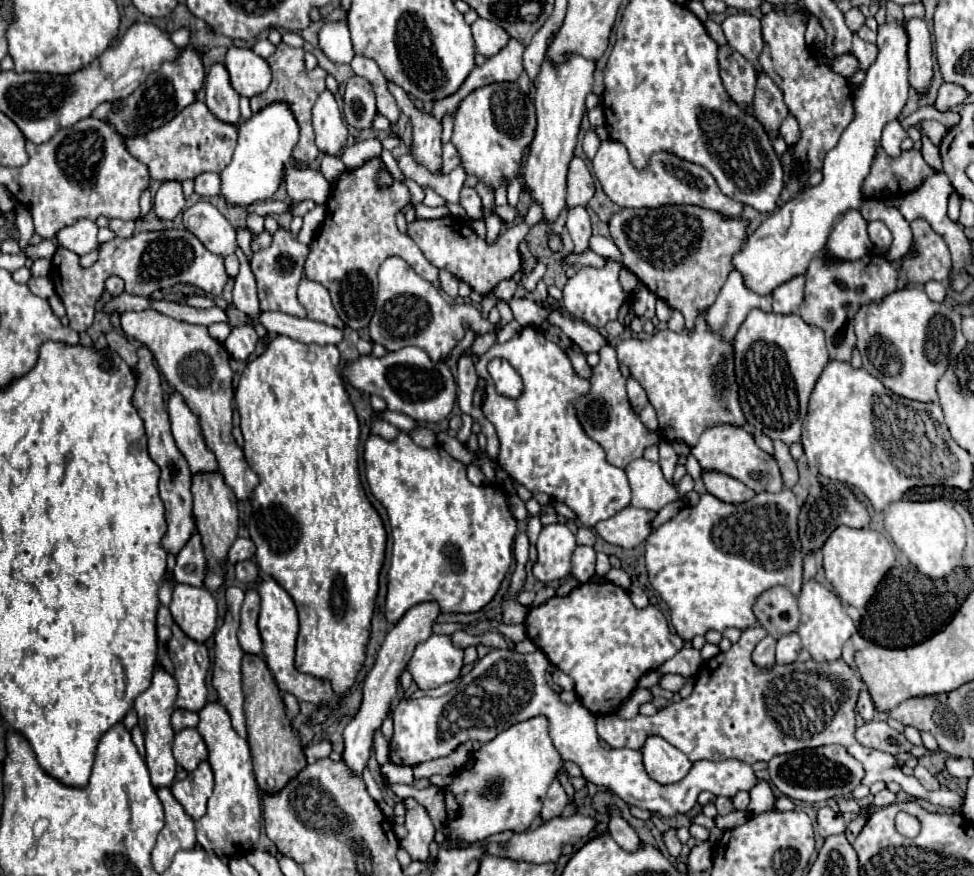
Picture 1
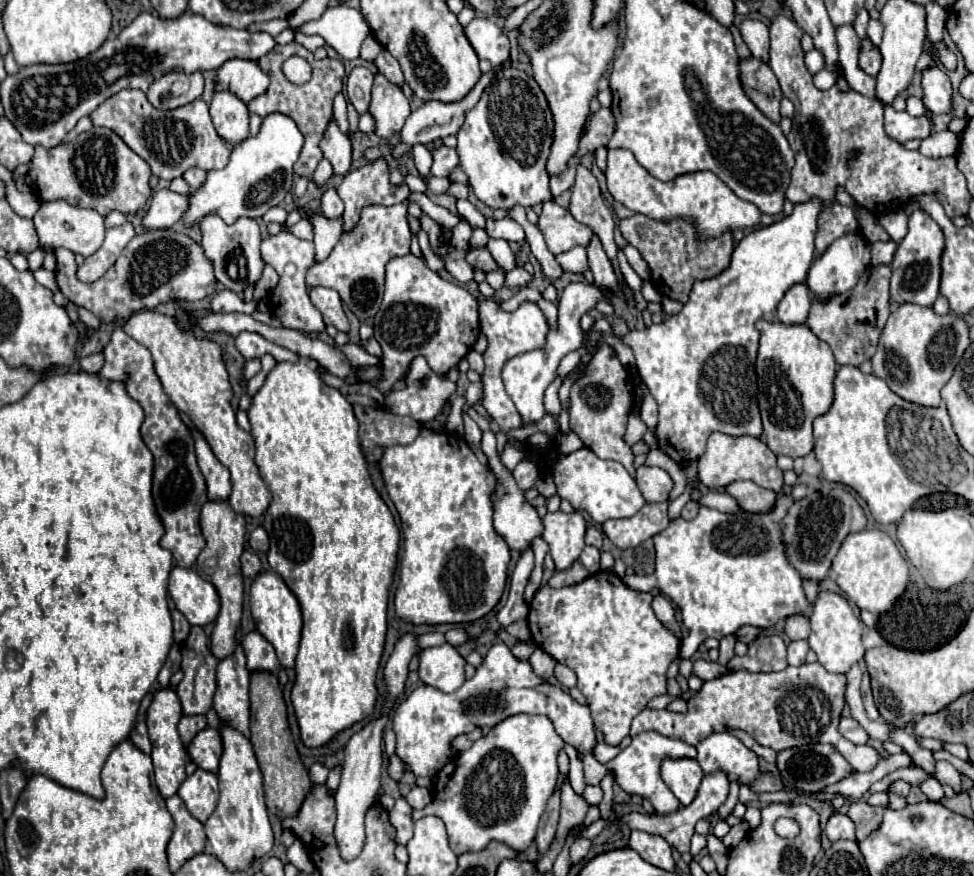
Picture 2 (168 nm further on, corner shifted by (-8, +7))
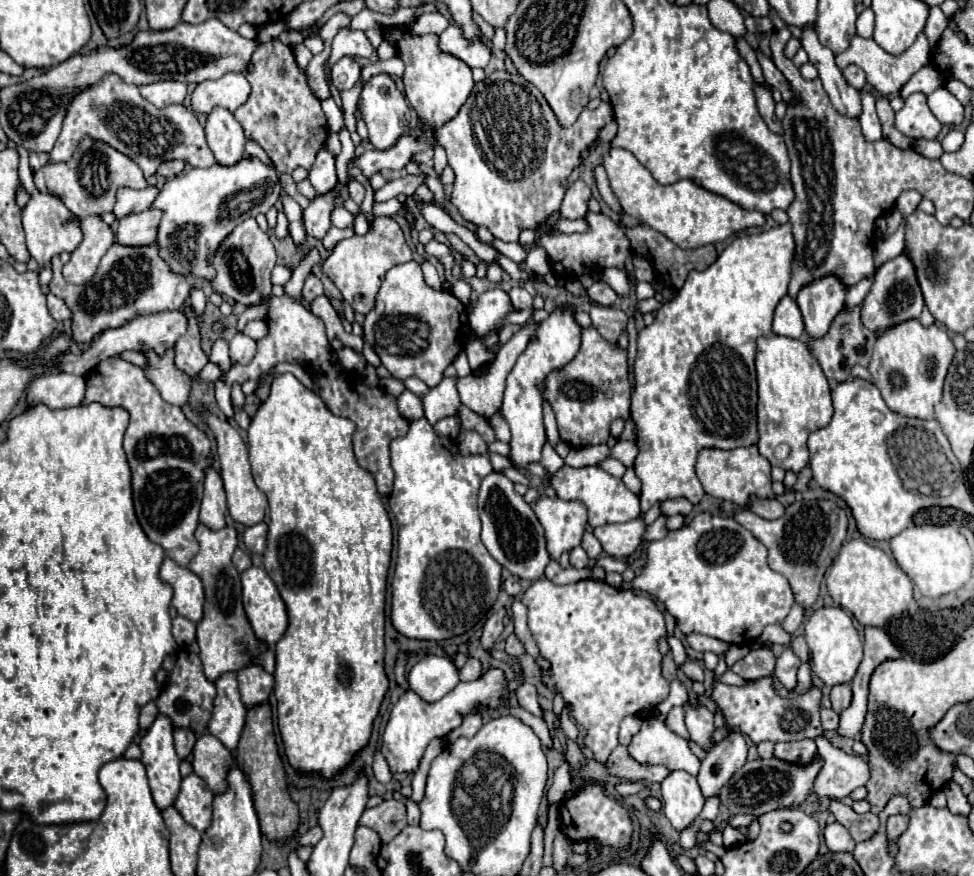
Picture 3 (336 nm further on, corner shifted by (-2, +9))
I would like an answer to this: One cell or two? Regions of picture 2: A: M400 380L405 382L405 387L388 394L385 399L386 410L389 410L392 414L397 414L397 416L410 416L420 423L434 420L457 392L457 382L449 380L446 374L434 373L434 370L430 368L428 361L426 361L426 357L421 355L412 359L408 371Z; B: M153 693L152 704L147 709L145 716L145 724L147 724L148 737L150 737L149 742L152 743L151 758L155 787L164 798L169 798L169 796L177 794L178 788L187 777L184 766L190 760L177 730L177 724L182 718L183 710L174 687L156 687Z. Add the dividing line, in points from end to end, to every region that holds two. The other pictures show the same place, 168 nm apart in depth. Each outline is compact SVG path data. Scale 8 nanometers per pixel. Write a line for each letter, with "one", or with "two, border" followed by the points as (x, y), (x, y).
A: one
B: one

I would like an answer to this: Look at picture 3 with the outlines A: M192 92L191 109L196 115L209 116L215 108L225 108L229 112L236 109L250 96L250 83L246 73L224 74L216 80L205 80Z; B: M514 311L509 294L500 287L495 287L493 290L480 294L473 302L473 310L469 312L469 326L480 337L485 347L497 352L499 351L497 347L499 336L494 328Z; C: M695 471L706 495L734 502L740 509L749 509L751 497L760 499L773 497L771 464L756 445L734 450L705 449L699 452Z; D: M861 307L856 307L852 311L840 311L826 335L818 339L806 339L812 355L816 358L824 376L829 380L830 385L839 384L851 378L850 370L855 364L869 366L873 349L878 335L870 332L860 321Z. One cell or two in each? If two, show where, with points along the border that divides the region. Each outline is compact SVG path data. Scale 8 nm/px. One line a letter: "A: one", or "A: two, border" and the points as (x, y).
A: one
B: one
C: one
D: one

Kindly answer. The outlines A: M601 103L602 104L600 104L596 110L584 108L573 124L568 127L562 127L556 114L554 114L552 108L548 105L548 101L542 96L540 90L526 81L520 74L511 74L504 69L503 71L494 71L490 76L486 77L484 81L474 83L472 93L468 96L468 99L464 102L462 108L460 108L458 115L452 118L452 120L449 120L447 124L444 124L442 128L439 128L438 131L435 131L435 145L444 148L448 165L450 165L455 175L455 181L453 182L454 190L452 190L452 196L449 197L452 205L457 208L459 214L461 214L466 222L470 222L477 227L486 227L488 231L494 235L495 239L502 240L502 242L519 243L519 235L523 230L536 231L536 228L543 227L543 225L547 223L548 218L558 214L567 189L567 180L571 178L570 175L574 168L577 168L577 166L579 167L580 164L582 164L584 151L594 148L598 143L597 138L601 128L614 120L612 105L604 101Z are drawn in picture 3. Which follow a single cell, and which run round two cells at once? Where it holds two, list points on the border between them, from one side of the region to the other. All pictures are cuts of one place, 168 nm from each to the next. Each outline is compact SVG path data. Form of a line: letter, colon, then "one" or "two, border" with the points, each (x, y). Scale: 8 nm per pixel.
A: one

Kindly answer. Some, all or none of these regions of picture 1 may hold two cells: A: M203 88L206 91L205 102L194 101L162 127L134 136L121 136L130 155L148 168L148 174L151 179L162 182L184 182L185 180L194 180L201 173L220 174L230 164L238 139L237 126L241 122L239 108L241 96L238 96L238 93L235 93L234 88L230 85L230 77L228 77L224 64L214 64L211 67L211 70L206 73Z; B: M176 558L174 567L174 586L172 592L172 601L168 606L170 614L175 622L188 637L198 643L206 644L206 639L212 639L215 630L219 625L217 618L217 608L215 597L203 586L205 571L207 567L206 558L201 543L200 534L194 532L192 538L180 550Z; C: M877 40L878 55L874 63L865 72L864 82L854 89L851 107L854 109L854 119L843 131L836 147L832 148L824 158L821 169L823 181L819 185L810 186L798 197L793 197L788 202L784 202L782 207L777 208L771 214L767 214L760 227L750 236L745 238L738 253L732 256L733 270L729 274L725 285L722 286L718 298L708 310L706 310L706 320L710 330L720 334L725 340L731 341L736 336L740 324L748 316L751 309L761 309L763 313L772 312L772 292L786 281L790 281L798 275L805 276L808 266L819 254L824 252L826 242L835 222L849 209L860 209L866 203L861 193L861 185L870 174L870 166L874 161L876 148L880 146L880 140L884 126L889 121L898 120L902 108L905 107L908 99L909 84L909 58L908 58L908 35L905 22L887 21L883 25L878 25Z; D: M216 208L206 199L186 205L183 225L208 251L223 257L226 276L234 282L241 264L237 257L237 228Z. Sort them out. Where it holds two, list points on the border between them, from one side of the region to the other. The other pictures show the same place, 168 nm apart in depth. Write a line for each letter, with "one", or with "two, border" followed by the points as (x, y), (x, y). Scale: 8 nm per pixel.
A: two, border (205, 102), (205, 106), (217, 118), (236, 126)
B: two, border (175, 583), (182, 582), (194, 586), (202, 586)
C: two, border (733, 270), (741, 276), (743, 283), (751, 291), (759, 295), (770, 294)
D: one

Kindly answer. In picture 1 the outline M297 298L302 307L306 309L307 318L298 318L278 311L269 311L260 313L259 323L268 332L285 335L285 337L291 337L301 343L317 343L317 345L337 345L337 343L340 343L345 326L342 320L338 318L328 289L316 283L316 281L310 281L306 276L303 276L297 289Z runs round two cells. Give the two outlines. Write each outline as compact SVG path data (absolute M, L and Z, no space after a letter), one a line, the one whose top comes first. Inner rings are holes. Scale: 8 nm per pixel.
M303 276L297 289L297 298L302 307L306 309L308 319L326 323L328 326L341 330L345 328L342 320L338 318L328 289L323 285Z
M278 311L261 312L259 323L268 332L285 335L301 343L317 343L317 345L337 345L343 338L343 330L312 321L298 318Z

